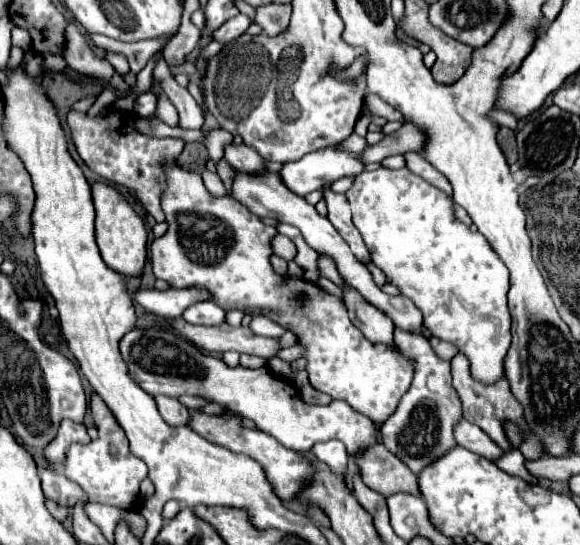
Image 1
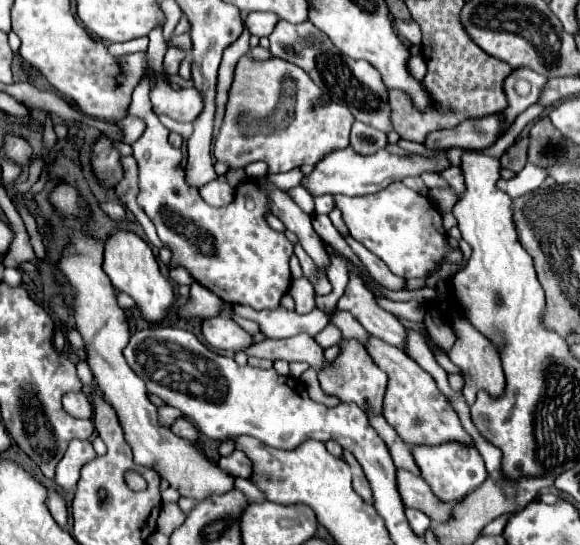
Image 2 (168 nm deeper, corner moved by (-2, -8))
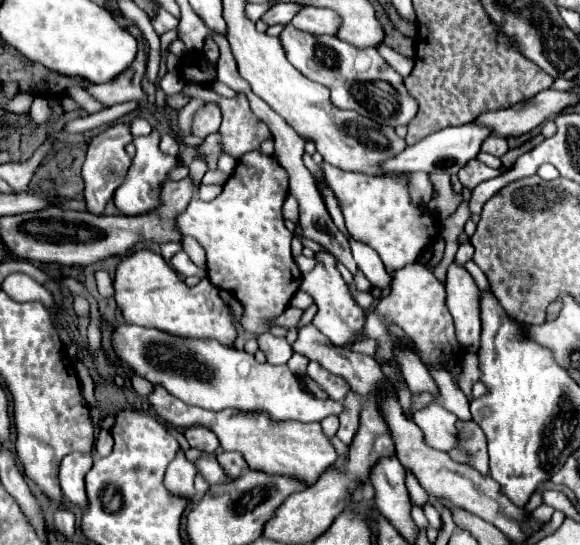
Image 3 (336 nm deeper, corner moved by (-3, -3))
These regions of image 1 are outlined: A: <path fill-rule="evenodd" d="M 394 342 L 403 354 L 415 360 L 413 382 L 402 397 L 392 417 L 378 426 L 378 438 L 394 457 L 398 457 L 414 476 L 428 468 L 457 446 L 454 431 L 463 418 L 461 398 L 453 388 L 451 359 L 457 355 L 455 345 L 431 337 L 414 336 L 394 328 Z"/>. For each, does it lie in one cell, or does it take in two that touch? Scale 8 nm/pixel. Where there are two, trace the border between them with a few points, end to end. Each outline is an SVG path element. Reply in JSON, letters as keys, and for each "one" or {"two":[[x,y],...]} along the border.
{"A":{"two":[[430,339],[428,341],[432,348],[442,358],[450,360]]}}

